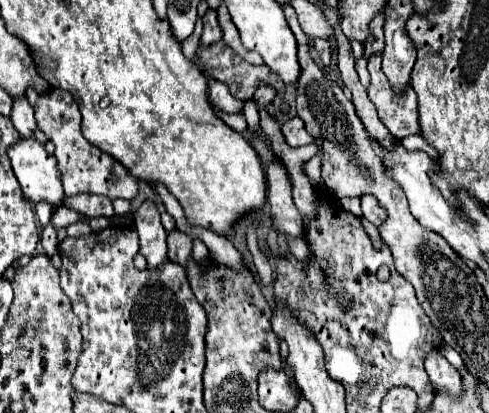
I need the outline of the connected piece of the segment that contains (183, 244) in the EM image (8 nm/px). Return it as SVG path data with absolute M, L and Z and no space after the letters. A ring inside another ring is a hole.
M173 230L171 234L167 234L167 246L169 246L169 260L187 266L191 256L191 238L179 230Z

